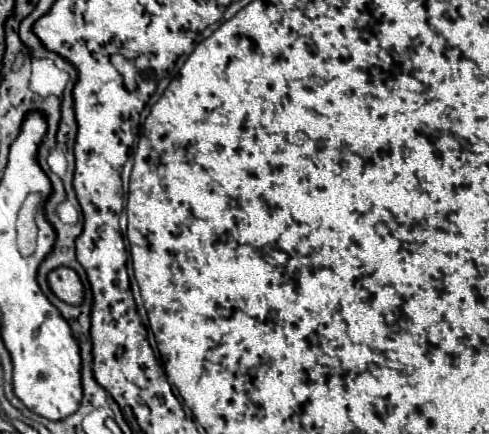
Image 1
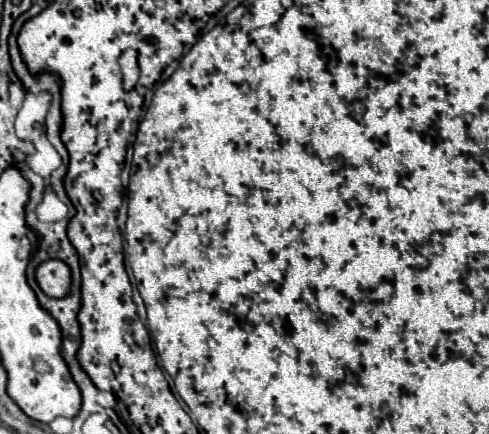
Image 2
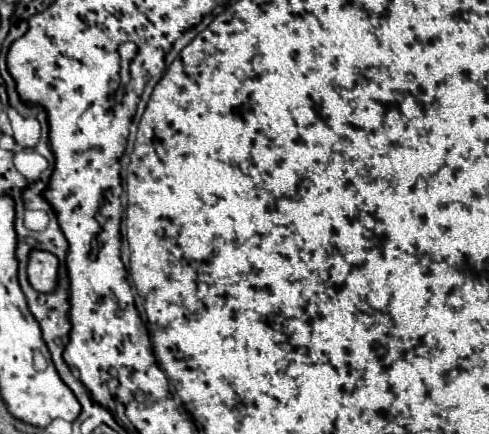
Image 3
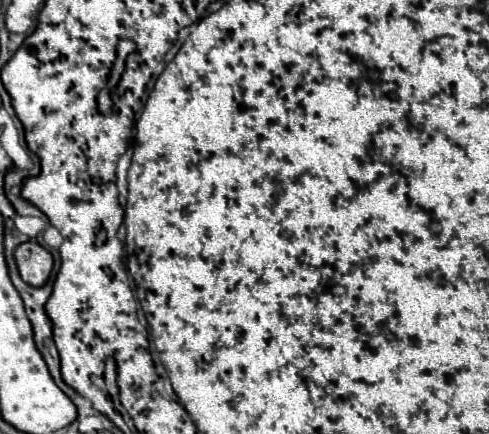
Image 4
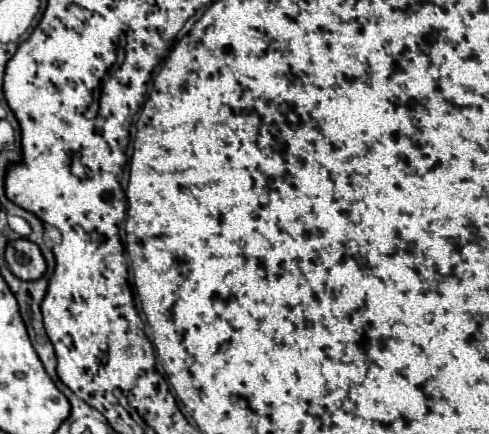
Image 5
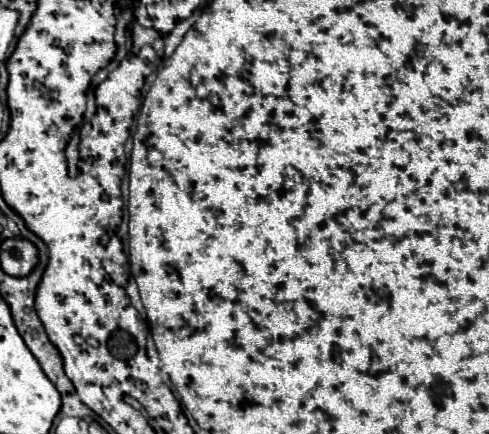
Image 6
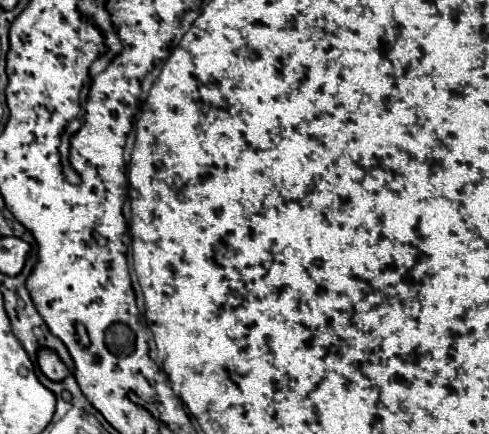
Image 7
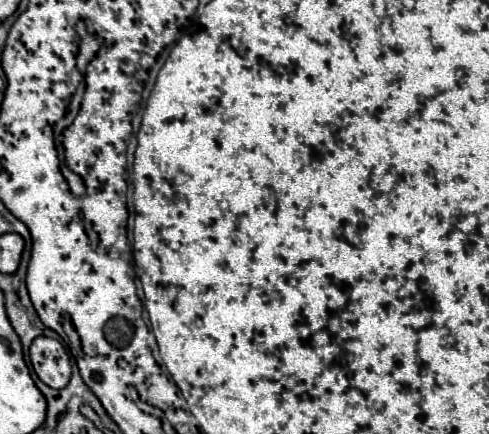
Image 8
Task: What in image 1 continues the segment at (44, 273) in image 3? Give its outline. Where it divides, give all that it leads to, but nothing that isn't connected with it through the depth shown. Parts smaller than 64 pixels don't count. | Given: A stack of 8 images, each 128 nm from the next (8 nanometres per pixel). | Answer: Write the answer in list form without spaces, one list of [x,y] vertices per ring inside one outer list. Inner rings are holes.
[[[56,268],[48,274],[48,282],[52,292],[66,304],[82,304],[84,300],[84,286],[78,278],[78,274],[72,268]]]

